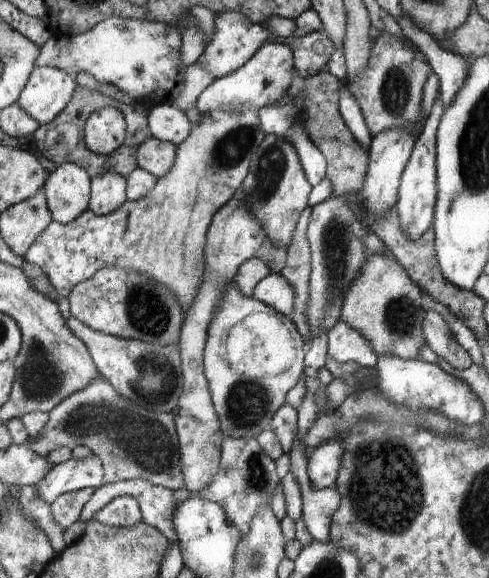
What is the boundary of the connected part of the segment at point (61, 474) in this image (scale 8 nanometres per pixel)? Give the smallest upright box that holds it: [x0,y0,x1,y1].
[35,456,104,504]

